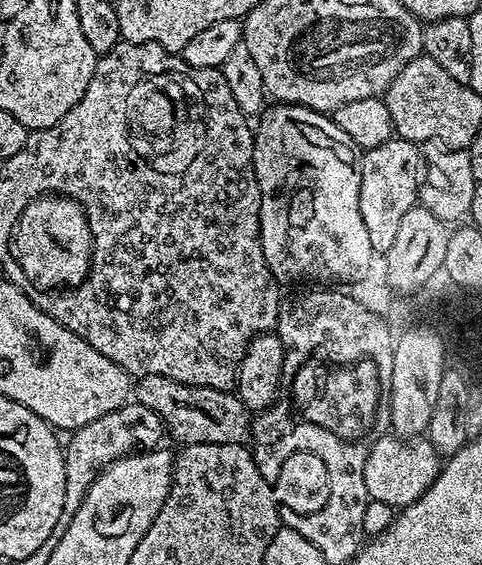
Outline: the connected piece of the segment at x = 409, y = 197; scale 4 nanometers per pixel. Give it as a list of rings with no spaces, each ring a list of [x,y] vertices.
[[[392,136],[385,144],[366,151],[359,162],[361,188],[359,207],[361,220],[365,220],[365,232],[373,244],[376,255],[386,255],[397,240],[401,218],[420,201],[421,171],[424,169],[422,149],[416,143],[398,136]]]

